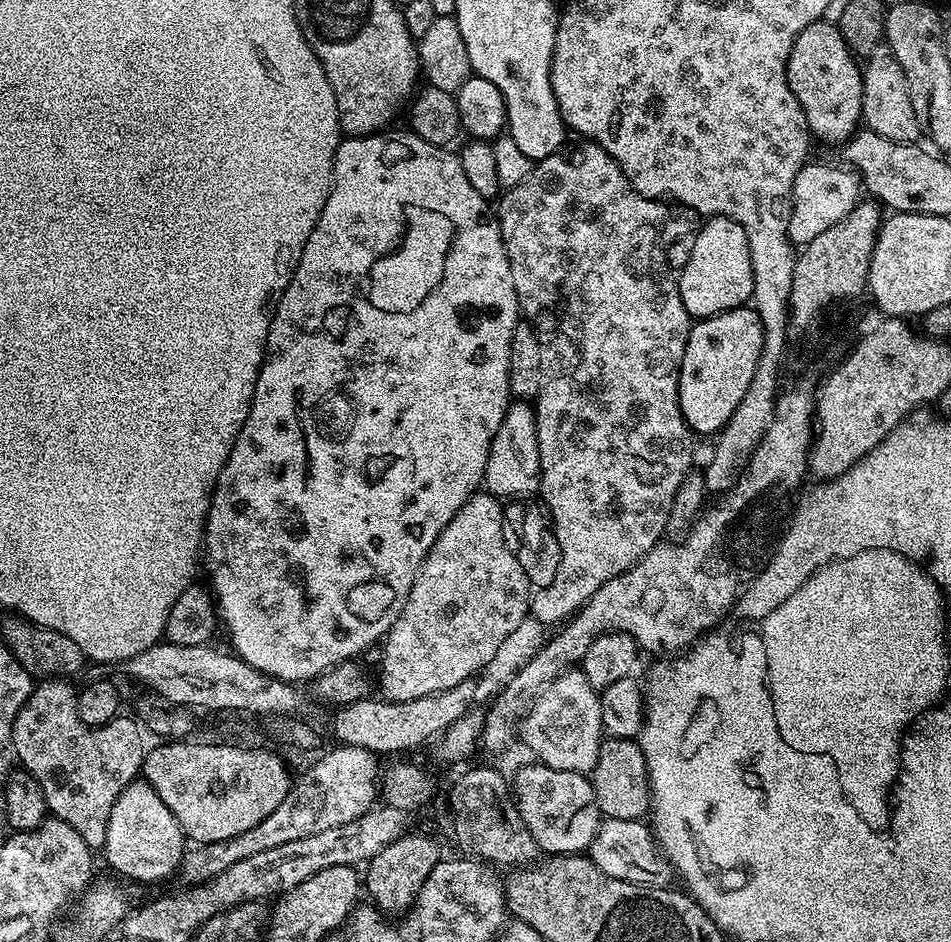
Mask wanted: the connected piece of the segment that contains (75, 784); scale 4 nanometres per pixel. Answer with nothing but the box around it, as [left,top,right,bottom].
[12,678,146,850]

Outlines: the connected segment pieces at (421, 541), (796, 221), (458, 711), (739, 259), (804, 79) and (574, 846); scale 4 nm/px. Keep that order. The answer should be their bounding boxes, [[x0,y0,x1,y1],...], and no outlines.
[[202,130,522,682],[788,162,862,246],[332,680,476,755],[678,216,754,318],[786,18,864,146],[514,762,601,854]]

